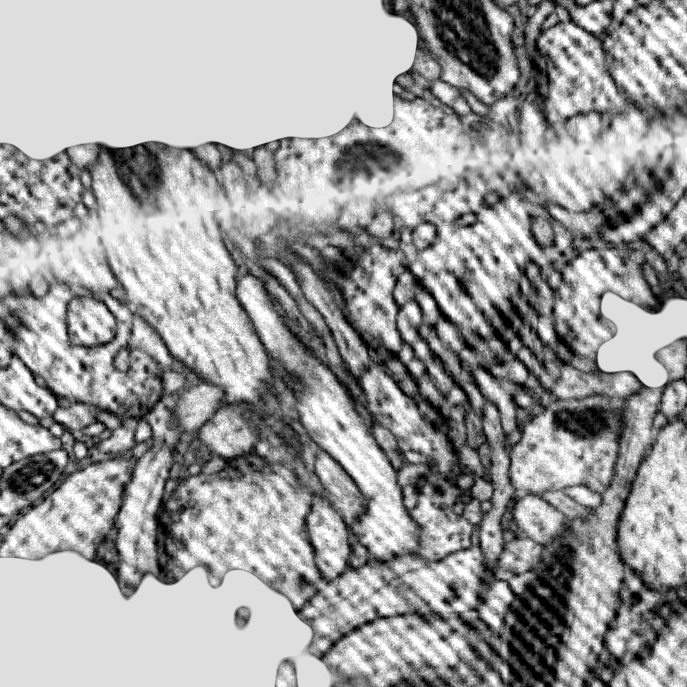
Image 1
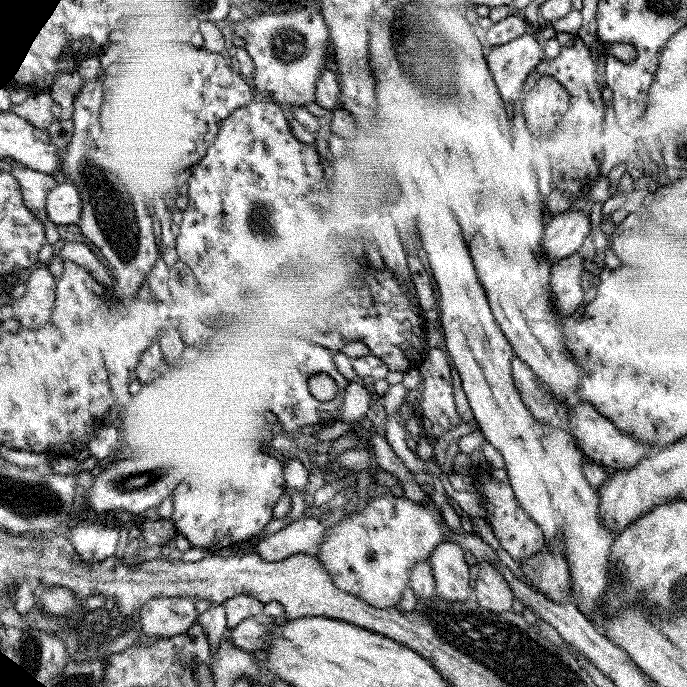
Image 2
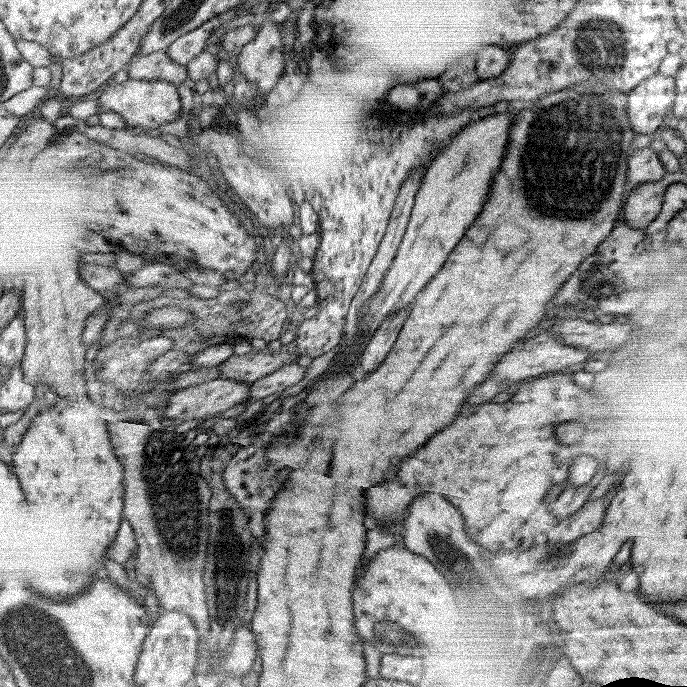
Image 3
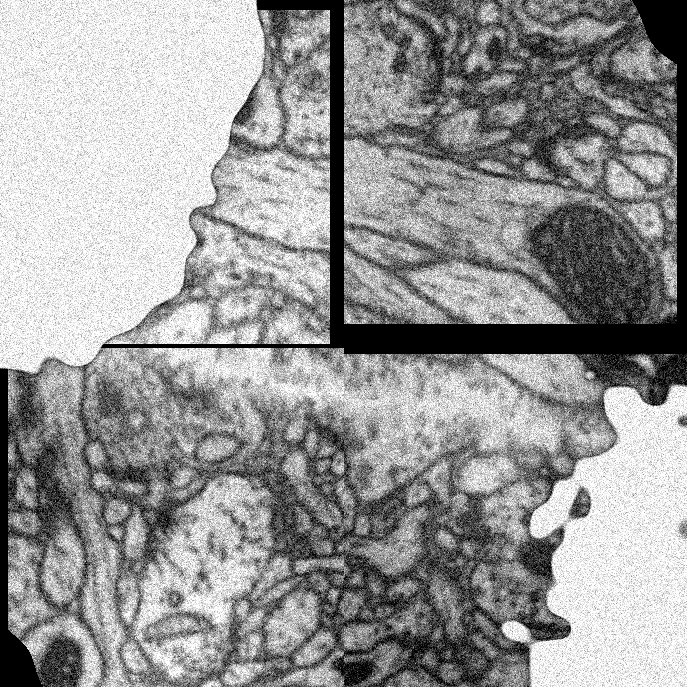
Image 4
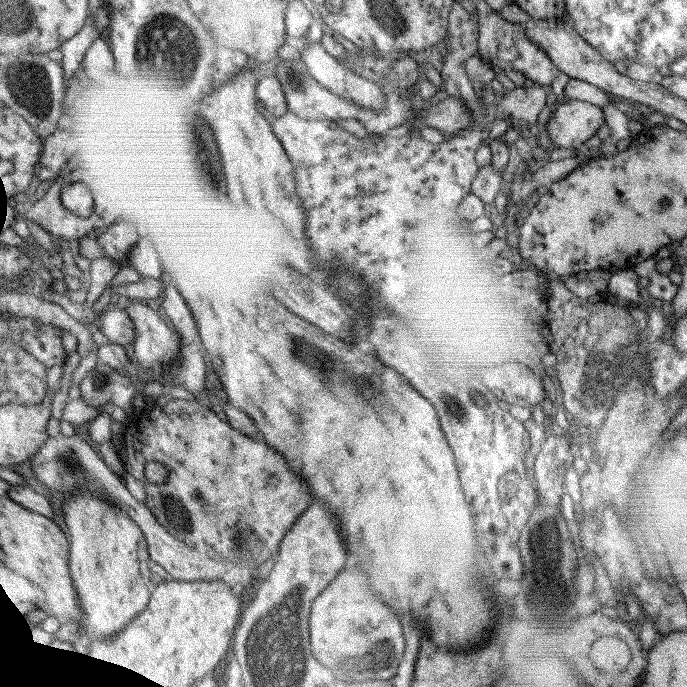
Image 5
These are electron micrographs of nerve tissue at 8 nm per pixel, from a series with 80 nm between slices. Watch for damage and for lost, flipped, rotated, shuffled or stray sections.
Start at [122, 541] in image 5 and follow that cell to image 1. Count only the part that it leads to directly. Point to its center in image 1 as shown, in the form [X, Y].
[50, 546]

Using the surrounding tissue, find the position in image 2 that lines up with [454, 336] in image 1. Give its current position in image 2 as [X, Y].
[358, 405]

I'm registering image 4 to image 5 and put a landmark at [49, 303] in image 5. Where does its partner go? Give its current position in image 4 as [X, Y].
[592, 61]

